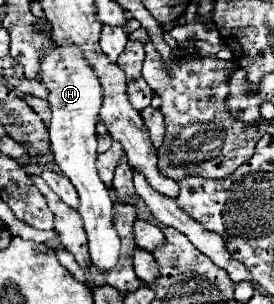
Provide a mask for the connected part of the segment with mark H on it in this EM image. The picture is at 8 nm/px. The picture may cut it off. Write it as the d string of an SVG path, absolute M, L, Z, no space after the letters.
M44 42L38 52L38 58L40 58L40 84L50 94L48 102L52 110L52 122L48 130L52 142L52 154L62 174L74 184L74 188L80 194L78 214L82 216L88 234L90 258L102 272L108 272L118 262L120 240L112 224L110 194L96 172L96 156L98 156L96 124L102 106L102 96L104 96L102 86L94 68L86 60L84 52L74 42L66 42L66 44Z

